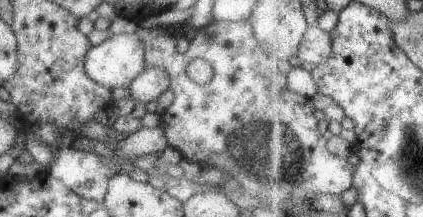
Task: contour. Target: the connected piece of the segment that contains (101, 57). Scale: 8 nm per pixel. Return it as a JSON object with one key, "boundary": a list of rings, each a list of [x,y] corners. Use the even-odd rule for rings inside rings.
{"boundary":[[[137,33],[109,34],[107,38],[97,46],[89,47],[83,56],[85,74],[101,86],[111,90],[123,88],[131,84],[131,81],[147,68],[144,61],[143,40]]]}

